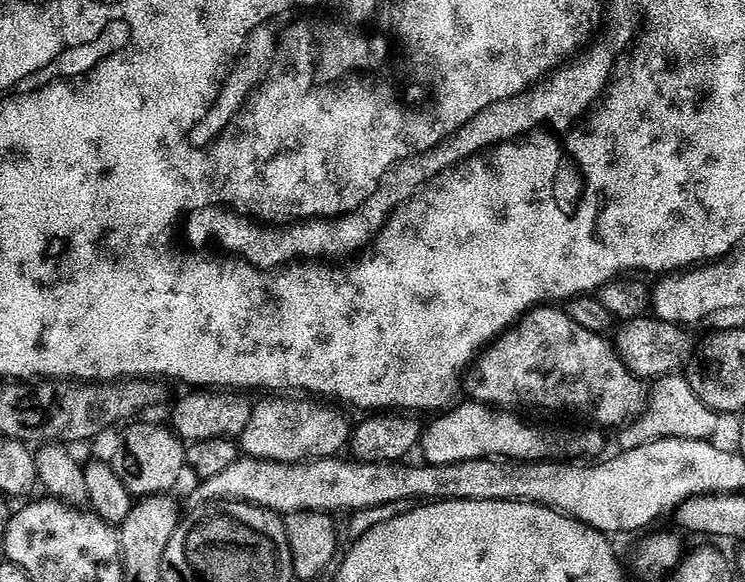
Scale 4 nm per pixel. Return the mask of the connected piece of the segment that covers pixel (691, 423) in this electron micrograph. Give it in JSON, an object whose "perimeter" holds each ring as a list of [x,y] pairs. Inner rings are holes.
{"perimeter":[[[673,374],[655,381],[644,414],[631,425],[630,431],[637,436],[635,439],[641,444],[666,438],[712,440],[720,428],[720,419],[722,419],[721,413],[704,400],[697,385],[695,388],[684,374]]]}

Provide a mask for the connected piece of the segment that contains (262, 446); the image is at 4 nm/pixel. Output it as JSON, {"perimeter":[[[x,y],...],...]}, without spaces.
{"perimeter":[[[316,398],[269,400],[272,400],[269,404],[261,403],[257,407],[254,418],[250,418],[250,426],[246,426],[242,437],[245,457],[294,464],[339,457],[349,447],[354,428],[344,421],[343,414],[336,409],[339,407]]]}

